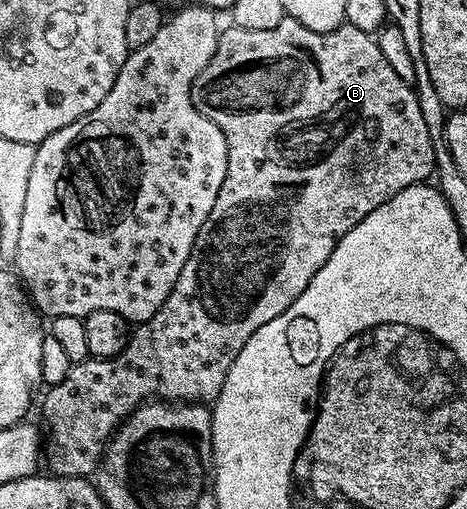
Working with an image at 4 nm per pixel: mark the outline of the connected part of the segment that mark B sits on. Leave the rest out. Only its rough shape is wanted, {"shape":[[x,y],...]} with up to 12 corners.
{"shape":[[227,25],[228,172],[168,300],[42,398],[90,478],[210,404],[380,204],[435,173],[374,34]]}

